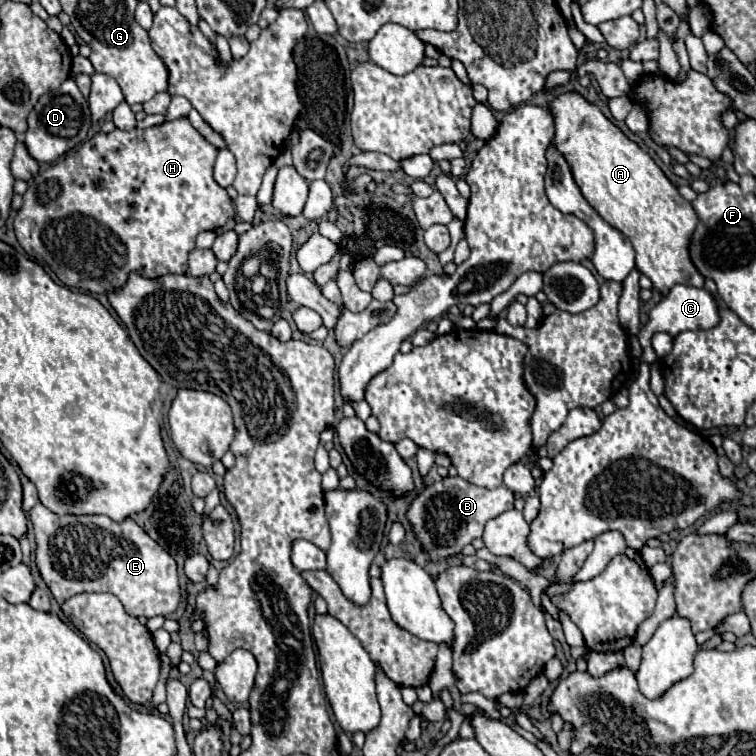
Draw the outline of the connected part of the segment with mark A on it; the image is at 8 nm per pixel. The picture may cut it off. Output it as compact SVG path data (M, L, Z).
M569 92L555 98L551 102L551 114L555 116L555 144L563 154L567 154L567 160L571 162L573 178L581 194L609 226L623 232L631 240L637 254L635 256L637 270L645 274L653 282L653 288L659 290L663 296L675 284L689 284L701 288L705 278L695 268L689 252L691 236L699 222L693 204L679 194L679 190L667 180L663 170L649 158L647 152L643 152L635 142L631 142L613 122L609 122L603 116L603 112L595 104L587 102L583 96Z

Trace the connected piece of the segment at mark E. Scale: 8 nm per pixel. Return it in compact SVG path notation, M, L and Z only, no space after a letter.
M43 504L33 506L29 518L37 542L39 574L59 604L79 592L111 592L137 618L167 616L179 608L181 588L175 560L131 518L113 522L107 516L57 516Z

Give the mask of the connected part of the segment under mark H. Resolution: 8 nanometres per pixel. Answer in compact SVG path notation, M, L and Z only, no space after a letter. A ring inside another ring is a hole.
M177 118L177 120L167 120L159 126L151 126L151 128L133 128L133 130L113 130L109 134L95 134L91 140L83 142L79 146L79 150L69 152L63 160L51 164L47 170L41 170L35 178L31 178L27 192L23 194L23 208L17 212L15 218L15 228L19 230L19 226L23 226L23 222L33 222L31 228L31 248L37 256L39 262L43 262L45 266L49 266L53 270L53 274L69 288L81 290L81 292L89 292L89 294L109 294L109 292L117 292L125 286L127 278L131 272L143 276L143 278L161 278L165 274L185 274L187 272L187 256L189 252L195 248L195 236L203 230L217 230L221 228L229 218L235 216L235 208L233 202L227 194L227 190L223 186L219 186L213 178L213 164L217 158L217 148L213 144L209 144L189 122L189 118Z

